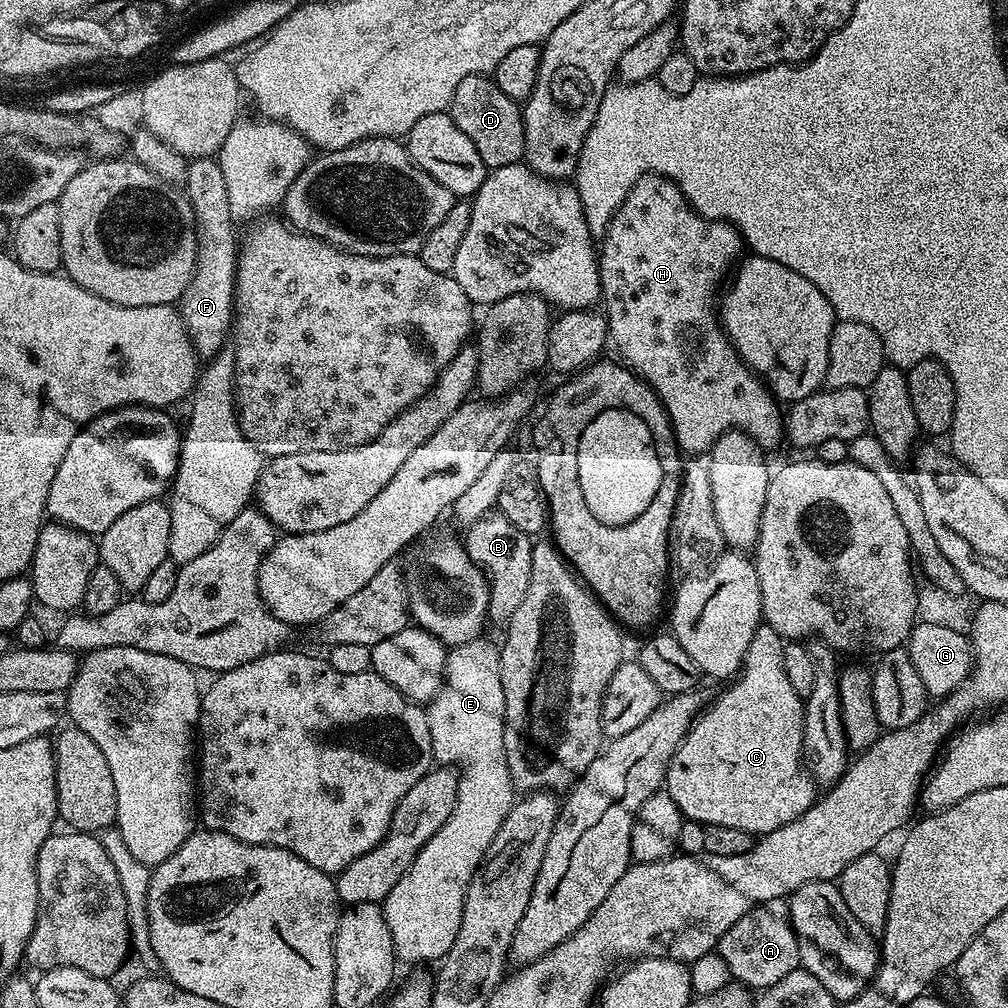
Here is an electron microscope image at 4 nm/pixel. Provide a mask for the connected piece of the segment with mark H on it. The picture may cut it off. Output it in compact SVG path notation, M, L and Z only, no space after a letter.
M651 174L638 178L634 182L634 186L626 194L622 206L618 206L618 210L612 215L612 220L604 229L603 237L598 244L602 311L608 322L608 335L611 343L613 345L616 343L617 350L625 356L623 359L627 361L632 371L643 376L644 381L660 395L660 400L664 404L669 418L672 419L672 428L676 431L676 440L685 453L692 452L688 454L707 453L715 444L717 438L729 430L745 432L747 436L752 437L765 450L771 450L779 440L782 440L786 432L786 420L782 415L781 405L776 397L769 392L767 384L736 353L736 347L732 345L732 341L729 340L728 334L724 330L724 325L720 323L718 293L725 281L729 279L734 265L741 259L742 251L740 252L740 248L742 249L742 237L734 225L727 224L725 220L708 220L706 217L698 215L688 205L687 198L675 182L664 176L653 176Z

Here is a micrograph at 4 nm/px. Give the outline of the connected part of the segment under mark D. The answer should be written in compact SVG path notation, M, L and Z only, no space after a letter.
M487 75L462 78L454 90L450 105L453 122L474 142L485 168L501 168L521 163L524 159L524 115L517 101L498 90L495 79Z

